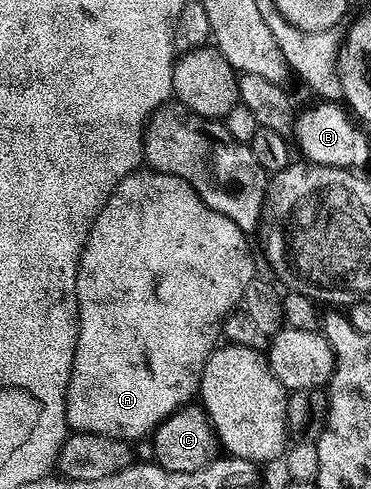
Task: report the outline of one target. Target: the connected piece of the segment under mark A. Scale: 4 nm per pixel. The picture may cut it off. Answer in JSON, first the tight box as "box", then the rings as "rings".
{"box":[66,170,256,442],"rings":[[[139,170],[118,183],[95,218],[78,263],[78,341],[72,358],[70,381],[66,387],[66,423],[74,432],[91,432],[97,436],[135,442],[141,436],[149,437],[173,412],[178,408],[185,408],[198,396],[198,383],[202,381],[204,366],[222,336],[222,324],[241,305],[248,282],[256,279],[254,260],[250,257],[250,244],[246,240],[247,233],[242,232],[240,226],[232,222],[232,218],[224,218],[224,214],[212,210],[212,206],[204,203],[200,194],[196,194],[196,190],[192,190],[192,186],[184,182],[184,178],[153,170]]]}

